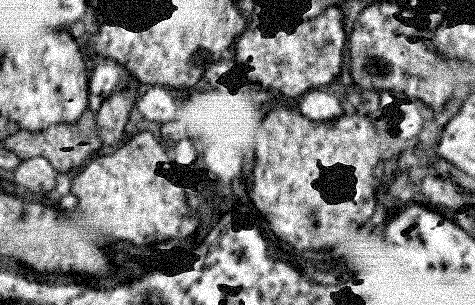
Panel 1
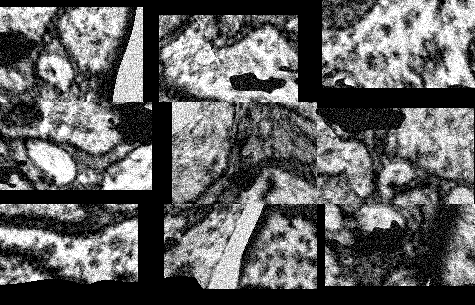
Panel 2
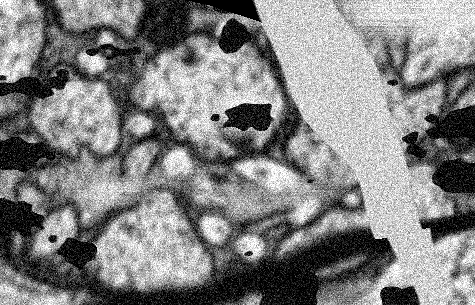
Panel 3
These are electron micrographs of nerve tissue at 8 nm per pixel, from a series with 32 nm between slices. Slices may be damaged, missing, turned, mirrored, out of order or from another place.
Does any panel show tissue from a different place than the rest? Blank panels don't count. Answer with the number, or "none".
none

